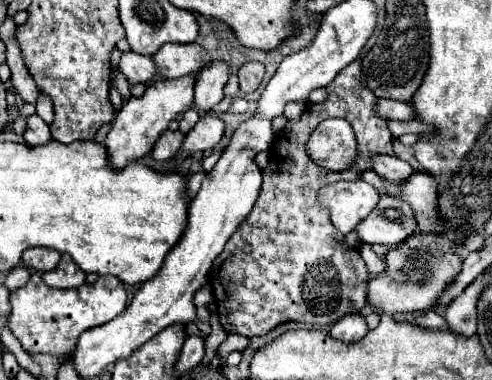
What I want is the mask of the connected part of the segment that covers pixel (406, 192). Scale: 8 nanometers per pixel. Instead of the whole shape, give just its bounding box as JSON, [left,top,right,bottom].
[384,173,446,235]

